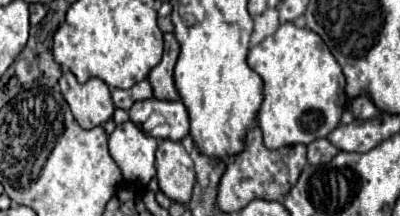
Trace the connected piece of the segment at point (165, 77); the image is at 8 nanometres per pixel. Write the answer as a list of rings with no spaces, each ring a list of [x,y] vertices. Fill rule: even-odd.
[[[164,33],[164,55],[162,61],[148,73],[148,81],[152,85],[156,99],[178,99],[178,91],[174,85],[174,65],[180,53],[180,45],[172,33]]]

